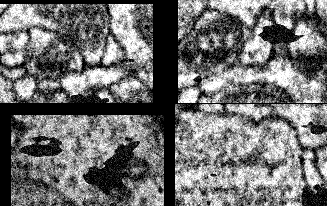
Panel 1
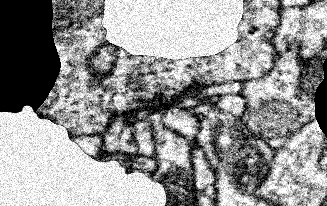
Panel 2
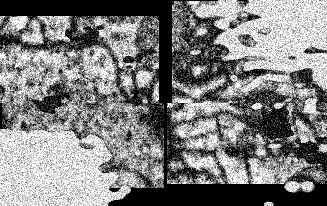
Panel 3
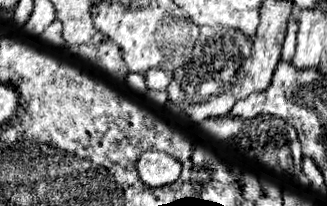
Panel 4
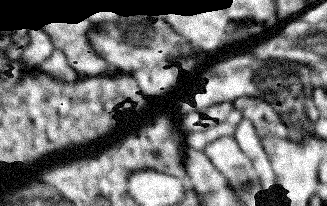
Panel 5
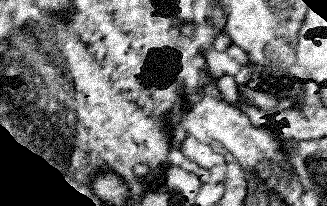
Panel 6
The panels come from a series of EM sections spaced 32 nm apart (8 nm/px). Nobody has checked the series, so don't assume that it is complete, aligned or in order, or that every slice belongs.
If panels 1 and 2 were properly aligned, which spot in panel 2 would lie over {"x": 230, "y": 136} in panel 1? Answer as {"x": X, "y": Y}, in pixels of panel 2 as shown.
{"x": 256, "y": 12}

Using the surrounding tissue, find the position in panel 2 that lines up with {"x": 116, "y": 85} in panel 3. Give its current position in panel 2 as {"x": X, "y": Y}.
{"x": 232, "y": 74}

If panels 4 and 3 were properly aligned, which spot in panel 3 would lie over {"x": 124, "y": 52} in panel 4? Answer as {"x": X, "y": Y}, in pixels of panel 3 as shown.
{"x": 108, "y": 51}

